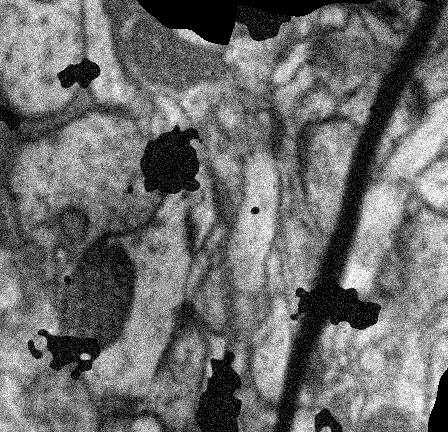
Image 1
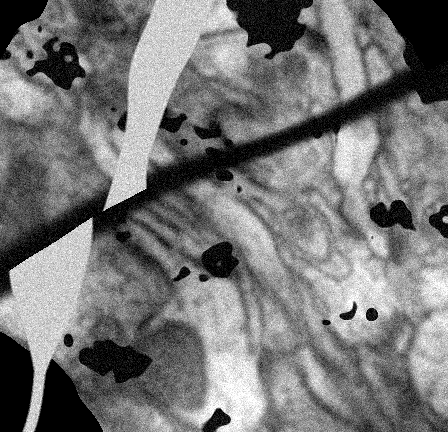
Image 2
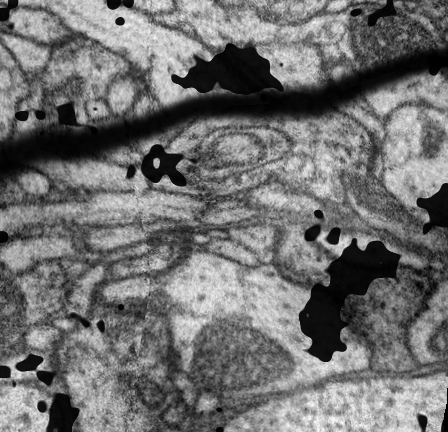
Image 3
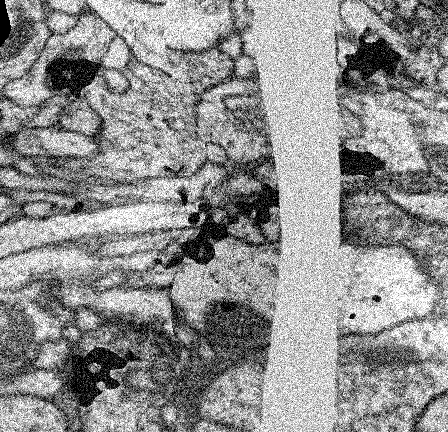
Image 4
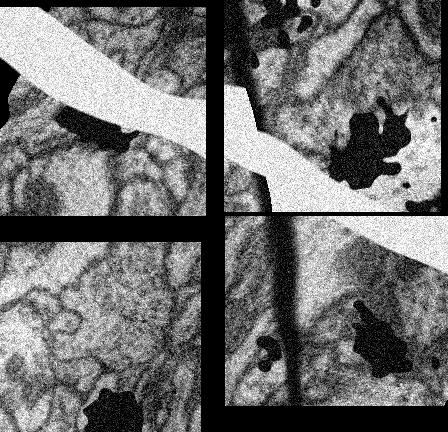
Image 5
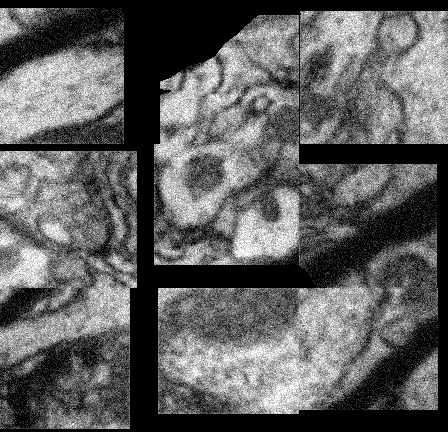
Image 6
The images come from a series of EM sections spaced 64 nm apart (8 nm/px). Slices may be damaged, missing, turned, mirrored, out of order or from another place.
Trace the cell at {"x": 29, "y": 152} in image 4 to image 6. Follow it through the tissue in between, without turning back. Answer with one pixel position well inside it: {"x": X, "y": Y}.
{"x": 354, "y": 188}

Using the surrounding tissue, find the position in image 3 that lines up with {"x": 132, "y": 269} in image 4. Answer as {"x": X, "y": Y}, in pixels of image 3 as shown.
{"x": 126, "y": 257}

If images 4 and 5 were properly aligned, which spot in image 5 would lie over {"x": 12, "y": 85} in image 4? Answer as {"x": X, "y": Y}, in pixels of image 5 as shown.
{"x": 25, "y": 425}

